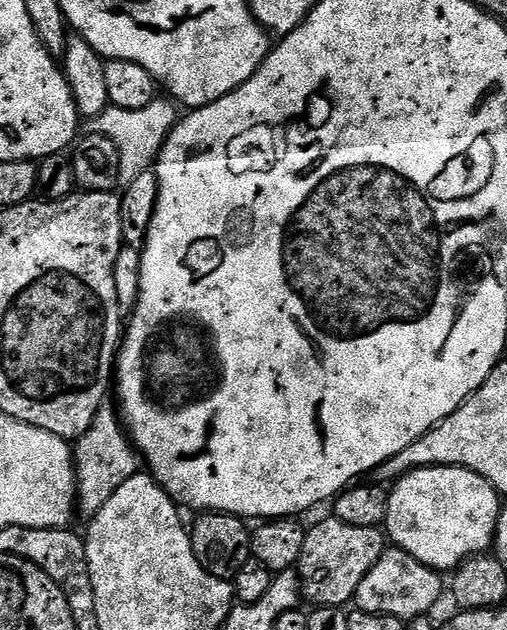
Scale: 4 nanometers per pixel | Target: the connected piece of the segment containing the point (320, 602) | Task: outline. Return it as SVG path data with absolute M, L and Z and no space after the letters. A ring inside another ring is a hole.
M335 518L320 520L304 534L298 571L305 601L317 608L344 608L356 598L358 585L384 553L386 536L380 528L346 526Z

